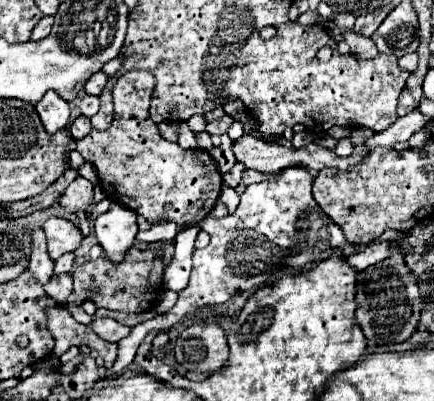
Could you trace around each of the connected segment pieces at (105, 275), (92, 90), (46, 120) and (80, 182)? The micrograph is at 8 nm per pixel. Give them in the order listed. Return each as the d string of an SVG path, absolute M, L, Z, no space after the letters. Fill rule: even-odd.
M138 242L134 246L134 250L130 250L126 254L126 260L122 264L110 264L106 260L106 256L100 256L98 260L94 262L85 262L74 271L72 274L75 291L64 302L56 302L59 306L66 308L76 322L80 324L88 325L92 322L93 317L80 308L82 300L84 298L92 298L96 302L96 306L102 306L102 308L110 308L110 310L122 310L122 312L144 312L148 308L152 308L158 300L156 292L148 288L148 270L150 270L150 264L152 264L152 258L156 254L156 250L162 250L162 256L164 260L170 260L170 252L174 252L174 246L170 242Z
M100 70L100 72L96 72L94 76L90 76L90 80L86 82L84 90L86 90L86 94L94 94L94 96L98 96L98 94L102 92L102 88L106 86L106 82L108 82L108 74Z
M48 90L42 100L34 106L46 132L54 134L58 132L60 128L68 126L68 120L70 120L70 106L66 100L62 100L54 90Z
M78 176L60 196L60 204L70 212L78 212L78 210L86 212L88 204L92 202L92 190L94 190L92 182Z

